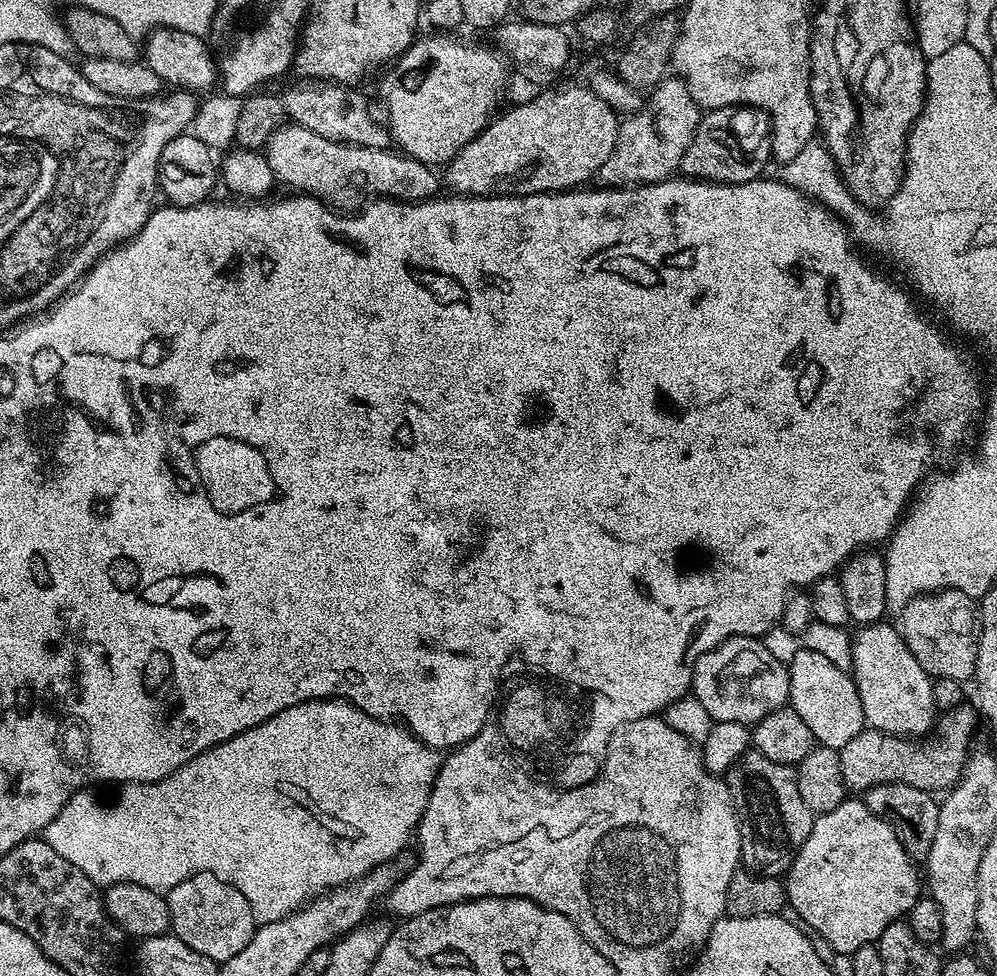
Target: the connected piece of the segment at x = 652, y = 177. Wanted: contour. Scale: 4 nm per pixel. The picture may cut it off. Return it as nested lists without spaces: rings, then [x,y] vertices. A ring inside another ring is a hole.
[[[680,78],[661,80],[651,96],[652,101],[649,104],[647,101],[640,111],[620,120],[614,150],[595,175],[603,187],[630,188],[638,184],[657,184],[680,172],[682,154],[686,154],[686,146],[690,146],[694,138],[702,109]]]

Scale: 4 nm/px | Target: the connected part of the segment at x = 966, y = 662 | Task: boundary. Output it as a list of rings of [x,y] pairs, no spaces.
[[[942,588],[938,592],[925,592],[923,596],[915,596],[908,605],[898,614],[898,631],[900,637],[906,642],[906,646],[910,650],[910,654],[914,654],[914,658],[918,658],[918,666],[922,666],[922,670],[926,670],[929,676],[933,678],[954,678],[961,682],[968,682],[973,679],[975,674],[975,662],[978,661],[978,644],[980,640],[980,610],[977,601],[971,596],[962,594],[956,588]]]

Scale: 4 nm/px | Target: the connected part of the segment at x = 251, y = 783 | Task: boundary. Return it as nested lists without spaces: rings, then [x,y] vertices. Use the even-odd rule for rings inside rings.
[[[317,698],[274,714],[274,718],[198,754],[193,760],[186,762],[186,766],[174,770],[174,774],[152,784],[120,782],[99,790],[75,792],[66,802],[66,806],[62,806],[60,813],[48,823],[42,836],[50,846],[54,846],[54,850],[58,850],[58,854],[62,854],[62,858],[66,858],[66,862],[74,862],[74,866],[78,866],[78,870],[82,870],[82,874],[86,874],[86,878],[90,878],[98,886],[137,883],[138,886],[167,894],[174,886],[178,886],[178,882],[186,882],[186,878],[190,878],[195,872],[215,872],[220,875],[222,882],[232,884],[240,891],[242,898],[250,902],[250,910],[257,925],[269,924],[286,918],[301,907],[300,896],[315,898],[325,890],[357,880],[358,877],[365,876],[371,868],[399,857],[403,853],[400,851],[407,846],[408,840],[410,844],[416,829],[420,827],[420,819],[428,805],[432,783],[440,773],[441,763],[441,753],[422,743],[403,723],[368,716],[347,700]]]

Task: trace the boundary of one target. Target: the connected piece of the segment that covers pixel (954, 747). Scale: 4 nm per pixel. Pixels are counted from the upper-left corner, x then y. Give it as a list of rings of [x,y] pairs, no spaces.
[[[962,703],[943,713],[934,725],[935,734],[929,735],[923,741],[924,745],[907,736],[891,736],[889,732],[865,727],[864,731],[850,738],[846,746],[838,749],[845,789],[852,794],[863,794],[879,784],[905,784],[933,794],[951,789],[964,773],[964,763],[973,747],[972,735],[976,732],[978,712],[970,704]]]

